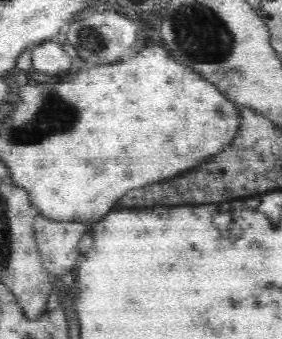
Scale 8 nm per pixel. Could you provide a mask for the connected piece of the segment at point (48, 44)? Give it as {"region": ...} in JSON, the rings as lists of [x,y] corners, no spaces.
{"region":[[[59,40],[43,41],[32,48],[32,68],[43,74],[53,75],[70,73],[73,58],[63,49]]]}

